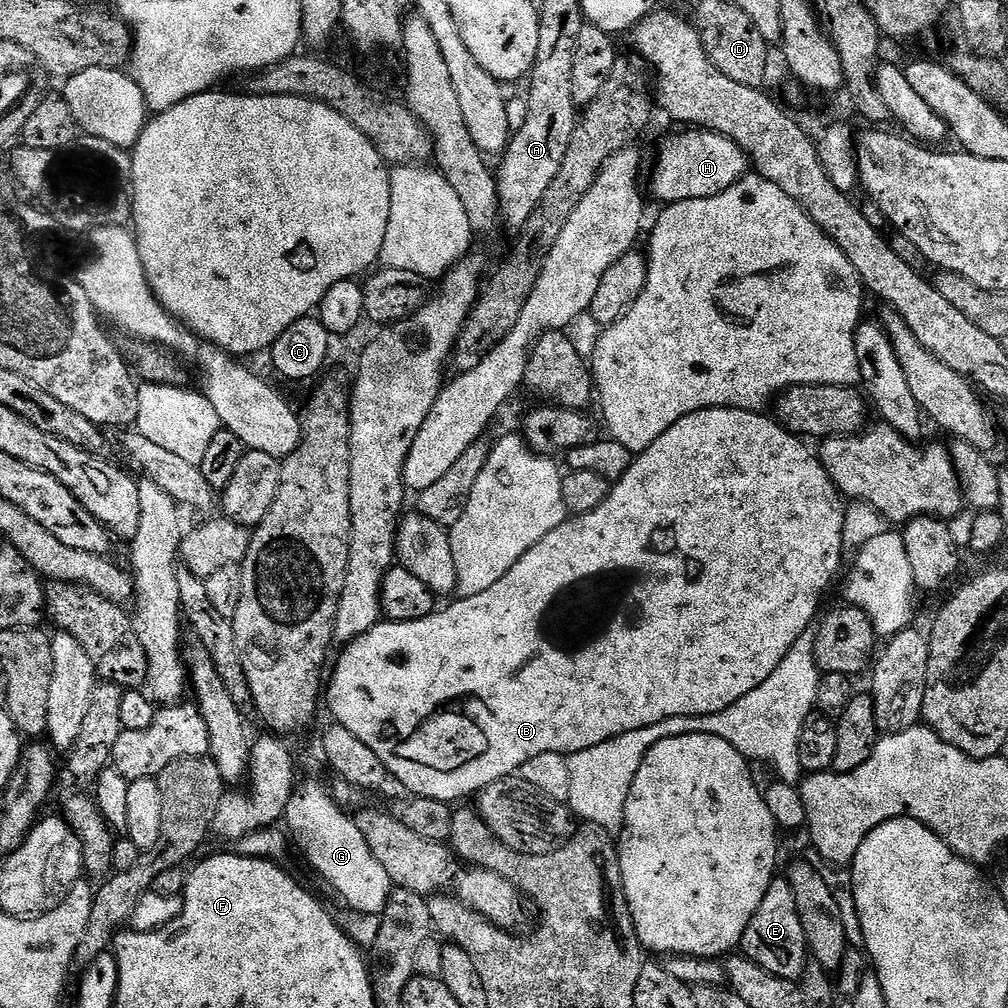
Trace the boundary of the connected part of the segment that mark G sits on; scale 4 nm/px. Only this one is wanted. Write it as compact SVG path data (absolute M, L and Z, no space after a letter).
M301 779L292 790L292 797L286 806L282 820L283 823L288 823L287 831L290 833L295 847L296 844L300 847L301 854L312 863L313 870L349 904L347 907L351 911L383 913L385 905L388 904L388 898L394 891L390 874L386 874L386 870L382 870L378 858L374 858L374 854L366 846L366 840L362 838L355 819L337 804L327 787L323 788L316 780Z

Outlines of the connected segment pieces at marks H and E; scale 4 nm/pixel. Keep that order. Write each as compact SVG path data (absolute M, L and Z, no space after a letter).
M684 130L681 136L672 136L660 148L656 156L656 169L652 172L652 192L661 200L661 205L677 204L683 200L694 198L710 198L714 194L722 194L722 190L730 190L744 176L749 175L750 161L747 152L717 132L703 130Z
M777 878L770 882L770 890L766 890L766 898L762 898L762 906L754 910L754 918L750 918L750 926L746 926L742 952L759 968L766 970L771 976L777 976L779 980L799 981L804 973L810 953L806 934L802 930L802 922L798 918L794 894L790 890L787 879Z

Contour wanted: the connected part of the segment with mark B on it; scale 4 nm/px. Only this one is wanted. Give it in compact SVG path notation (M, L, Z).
M703 408L694 414L686 414L686 418L674 422L674 426L670 426L670 430L666 430L666 434L662 434L662 438L658 438L645 452L639 453L633 459L630 470L626 470L624 477L609 487L608 497L602 502L602 506L598 506L581 516L572 516L565 520L562 526L550 530L550 534L546 534L546 538L542 538L542 542L538 542L538 546L526 550L526 554L522 554L522 558L518 558L518 562L514 562L514 566L510 566L508 573L502 578L498 578L498 582L494 582L494 586L490 586L490 590L482 590L482 594L453 599L451 601L453 604L449 608L441 607L421 620L378 623L366 634L357 636L355 640L343 645L341 652L344 653L336 660L336 669L332 672L332 681L329 684L327 681L326 684L326 702L328 698L328 708L332 711L331 719L337 724L346 726L346 730L350 730L350 734L354 734L354 738L362 738L362 742L366 742L366 746L370 746L370 750L374 750L374 754L378 754L378 758L382 758L389 777L393 781L397 780L408 791L408 794L422 798L460 802L456 800L462 799L463 796L475 797L476 793L481 792L486 786L490 786L490 782L498 782L502 778L519 773L522 762L530 762L530 758L534 758L537 754L568 756L573 752L590 750L590 746L598 746L598 742L618 738L618 734L626 734L630 730L642 730L642 726L654 726L666 718L709 716L734 706L734 702L738 702L738 698L742 698L746 694L750 694L750 690L762 686L762 682L766 682L766 678L770 678L770 674L774 674L778 662L782 662L782 658L786 658L789 650L796 645L801 634L813 627L814 621L817 619L816 611L820 608L820 599L823 598L824 591L831 586L832 579L836 575L838 575L837 577L841 575L840 559L846 555L844 539L842 538L842 522L844 521L846 504L834 486L830 474L826 474L826 470L820 464L819 455L813 449L811 452L804 445L807 443L797 433L789 432L783 424L777 422L771 415L769 415L770 417L764 415L768 414L747 412L741 408Z

